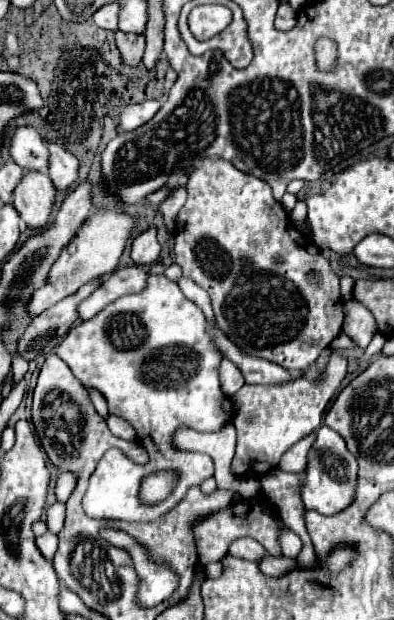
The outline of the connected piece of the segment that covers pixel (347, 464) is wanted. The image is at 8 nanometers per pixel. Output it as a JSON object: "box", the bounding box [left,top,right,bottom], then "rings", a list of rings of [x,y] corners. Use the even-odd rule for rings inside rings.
{"box":[301,426,357,516],"rings":[[[321,426],[317,432],[317,442],[309,452],[307,464],[307,480],[301,490],[301,498],[307,510],[315,510],[323,516],[333,516],[345,510],[355,500],[355,486],[357,486],[357,460],[347,450],[345,440],[327,426]]]}

